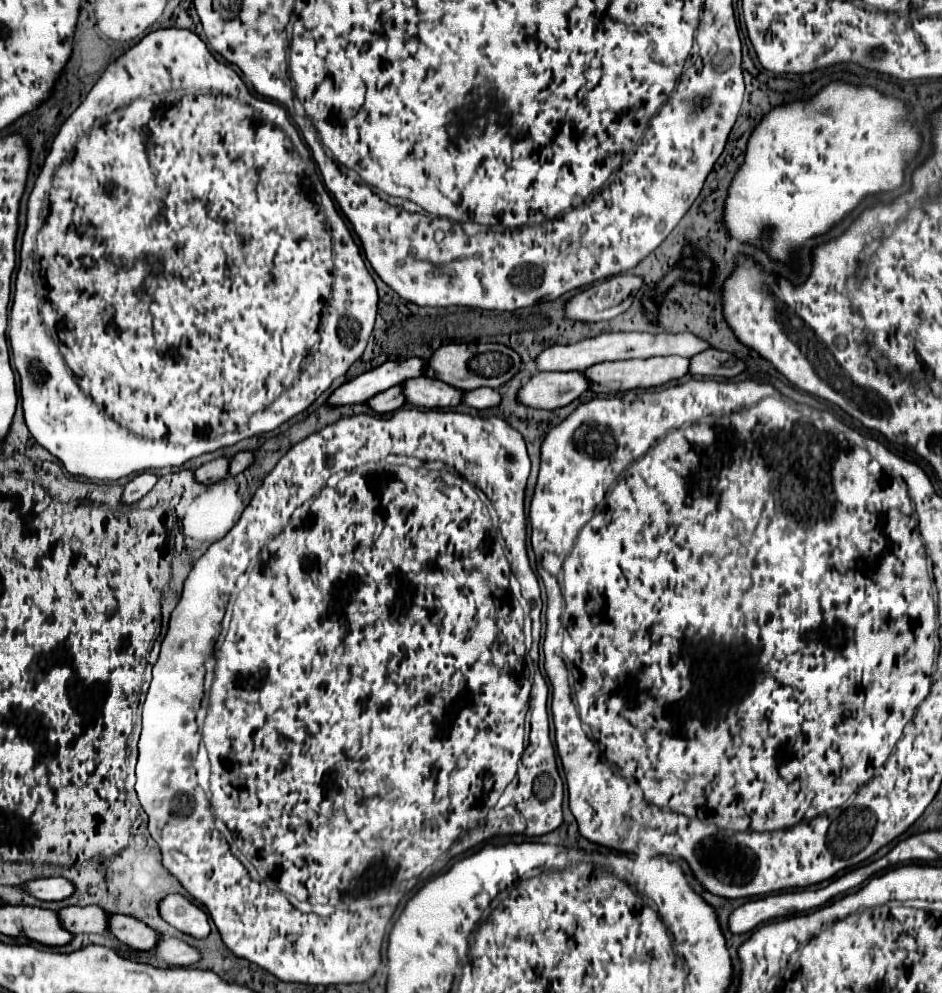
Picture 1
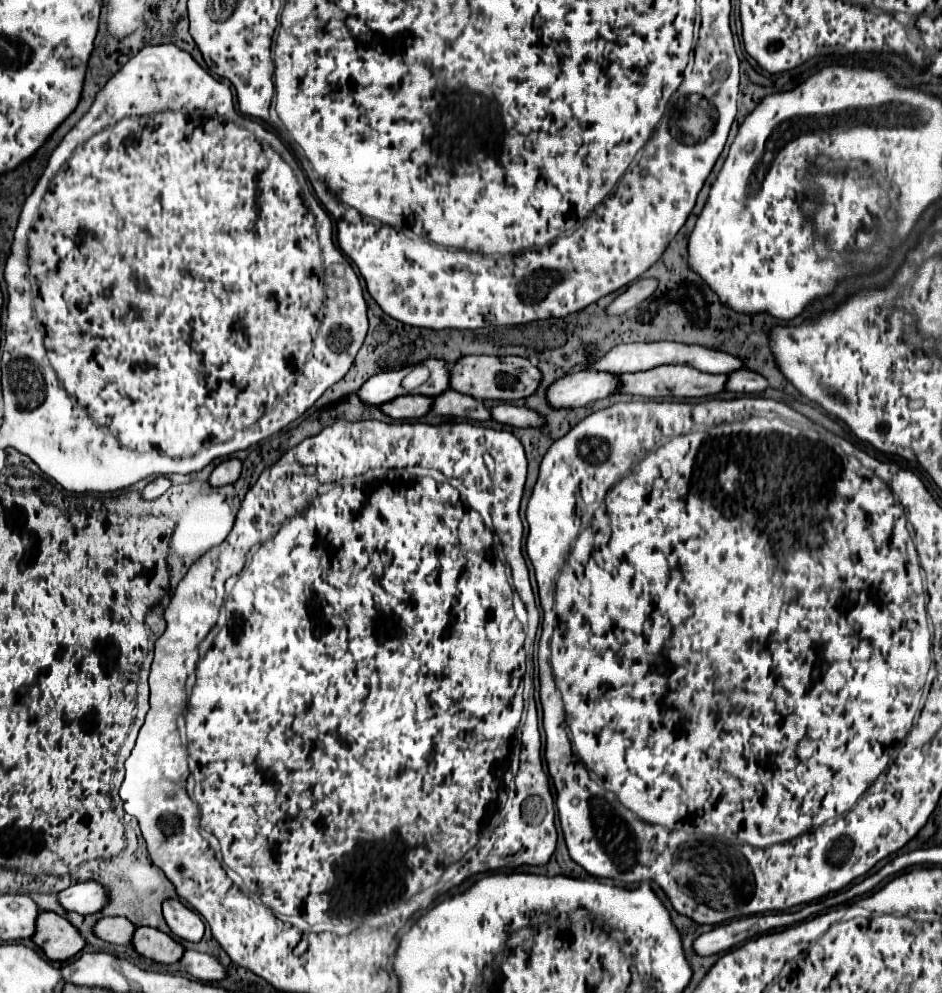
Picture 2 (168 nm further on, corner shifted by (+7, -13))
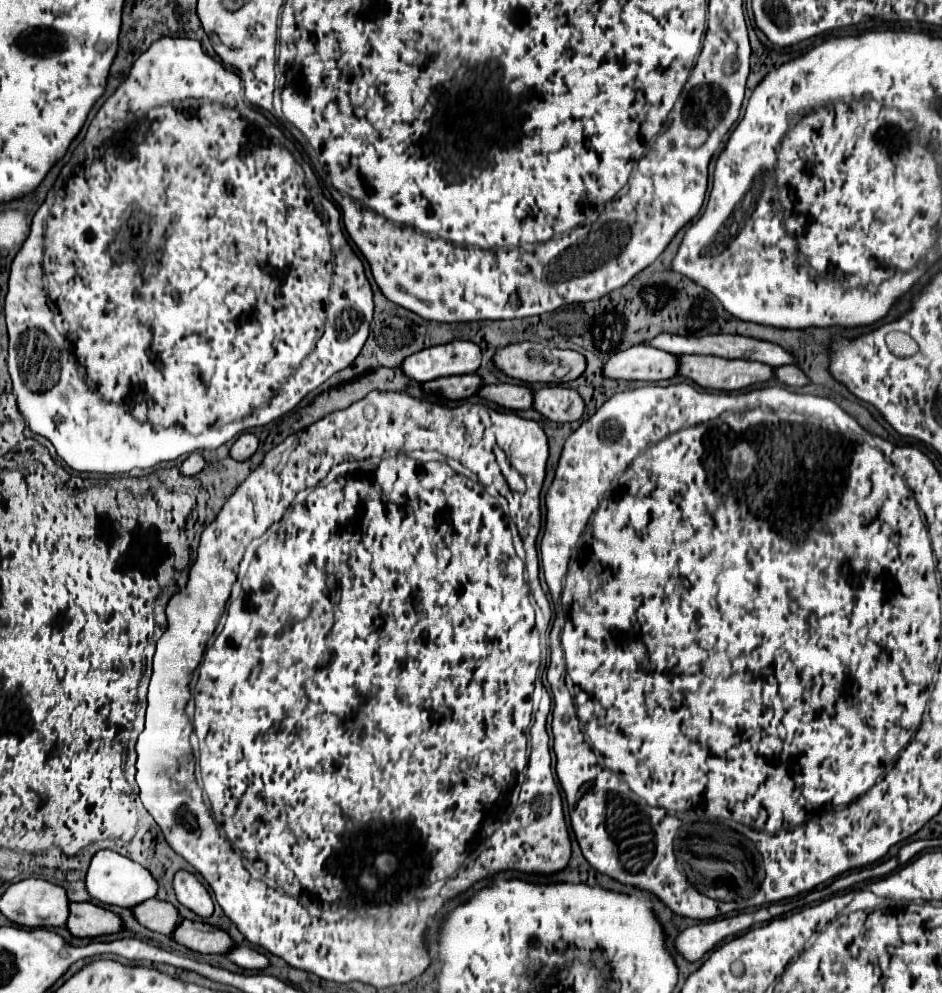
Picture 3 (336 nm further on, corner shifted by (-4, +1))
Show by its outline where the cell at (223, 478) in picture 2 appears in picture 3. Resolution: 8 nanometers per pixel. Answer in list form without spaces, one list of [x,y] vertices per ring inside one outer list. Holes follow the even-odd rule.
[[[242,434],[230,448],[230,456],[238,462],[248,460],[258,448],[258,438],[254,434]]]

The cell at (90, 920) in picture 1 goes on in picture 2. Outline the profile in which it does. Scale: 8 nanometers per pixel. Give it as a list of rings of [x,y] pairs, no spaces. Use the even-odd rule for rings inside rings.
[[[115,916],[115,918],[101,918],[95,926],[95,934],[105,940],[105,942],[113,942],[113,944],[131,944],[131,938],[135,934],[135,924],[131,924],[127,918],[123,916]]]

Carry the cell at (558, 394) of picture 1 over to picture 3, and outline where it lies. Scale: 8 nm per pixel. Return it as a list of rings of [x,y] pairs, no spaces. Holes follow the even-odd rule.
[[[632,346],[614,354],[602,366],[602,376],[612,380],[644,380],[660,382],[676,376],[676,356],[650,348]]]

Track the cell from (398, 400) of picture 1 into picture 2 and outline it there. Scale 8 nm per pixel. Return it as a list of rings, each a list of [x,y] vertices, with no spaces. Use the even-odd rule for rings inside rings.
[[[399,396],[387,404],[383,404],[383,412],[391,418],[397,420],[407,420],[407,418],[421,418],[431,412],[433,398],[427,396]]]

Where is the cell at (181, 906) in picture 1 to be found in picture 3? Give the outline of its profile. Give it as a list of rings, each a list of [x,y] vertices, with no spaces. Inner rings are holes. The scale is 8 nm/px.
[[[178,872],[174,876],[174,892],[176,898],[182,906],[186,906],[188,910],[192,910],[194,914],[198,914],[200,918],[210,918],[214,912],[214,904],[210,894],[206,892],[206,888],[196,880],[194,874],[190,872]]]

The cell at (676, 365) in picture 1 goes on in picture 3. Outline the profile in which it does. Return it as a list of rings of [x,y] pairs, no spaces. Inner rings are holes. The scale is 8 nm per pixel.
[[[678,356],[678,376],[694,380],[708,390],[742,390],[772,378],[772,368],[750,360],[726,360],[718,356]]]

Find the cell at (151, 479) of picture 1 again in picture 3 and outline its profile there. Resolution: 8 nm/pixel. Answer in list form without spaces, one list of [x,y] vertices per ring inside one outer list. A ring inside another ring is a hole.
[[[190,454],[182,464],[180,464],[180,474],[182,476],[194,476],[194,474],[198,474],[202,468],[204,468],[204,458],[200,456],[200,454]]]

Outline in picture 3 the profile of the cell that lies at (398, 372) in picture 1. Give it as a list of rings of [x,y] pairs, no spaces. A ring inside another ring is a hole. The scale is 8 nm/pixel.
[[[448,342],[434,348],[426,348],[408,356],[400,370],[418,382],[428,382],[444,376],[474,374],[480,366],[482,352],[474,342]]]

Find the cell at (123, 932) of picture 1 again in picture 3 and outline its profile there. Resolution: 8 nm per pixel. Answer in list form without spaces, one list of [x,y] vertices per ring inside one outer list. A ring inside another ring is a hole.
[[[182,920],[174,928],[172,940],[202,954],[224,954],[226,948],[234,946],[232,938],[224,930],[218,930],[216,926],[210,926],[206,922],[190,920]]]

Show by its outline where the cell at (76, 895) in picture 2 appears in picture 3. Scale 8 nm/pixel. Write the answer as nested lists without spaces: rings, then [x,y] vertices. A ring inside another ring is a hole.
[[[100,850],[94,854],[94,858],[90,862],[90,868],[86,874],[86,890],[94,900],[98,900],[102,904],[130,908],[130,906],[136,906],[136,904],[148,900],[148,898],[154,898],[158,884],[146,868],[132,862],[130,858],[120,856],[118,852],[112,852],[112,850]]]

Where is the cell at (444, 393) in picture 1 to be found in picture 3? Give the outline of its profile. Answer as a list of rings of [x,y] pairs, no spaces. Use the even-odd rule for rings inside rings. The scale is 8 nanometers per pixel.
[[[484,384],[478,396],[508,410],[532,408],[532,390],[518,384]]]

